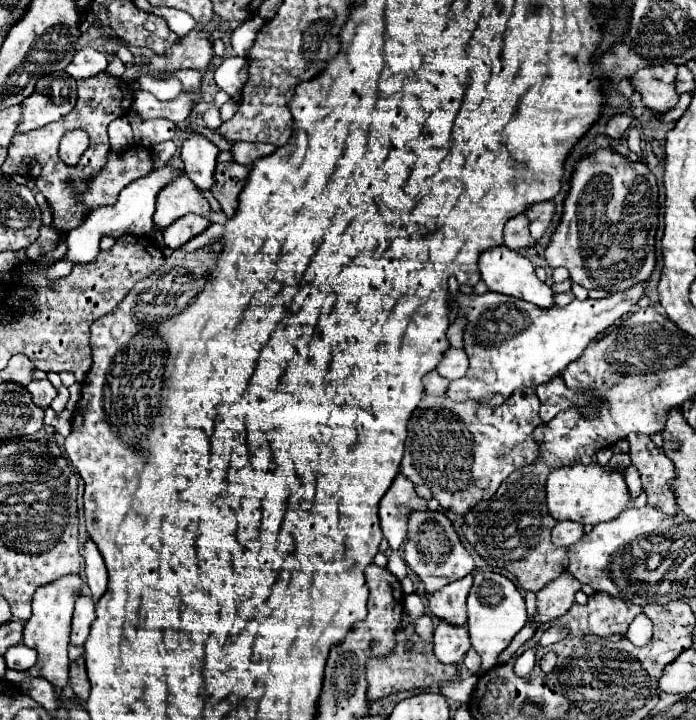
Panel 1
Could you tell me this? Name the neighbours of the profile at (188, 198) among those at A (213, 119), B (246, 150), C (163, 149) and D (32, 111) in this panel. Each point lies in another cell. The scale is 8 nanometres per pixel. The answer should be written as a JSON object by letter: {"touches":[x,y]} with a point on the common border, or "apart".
{"A":"apart","B":"apart","C":"apart","D":"apart"}

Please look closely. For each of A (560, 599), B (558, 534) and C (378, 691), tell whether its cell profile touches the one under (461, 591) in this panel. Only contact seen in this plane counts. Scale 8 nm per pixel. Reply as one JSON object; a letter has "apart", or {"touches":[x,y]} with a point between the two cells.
{"A":"apart","B":"apart","C":"apart"}

